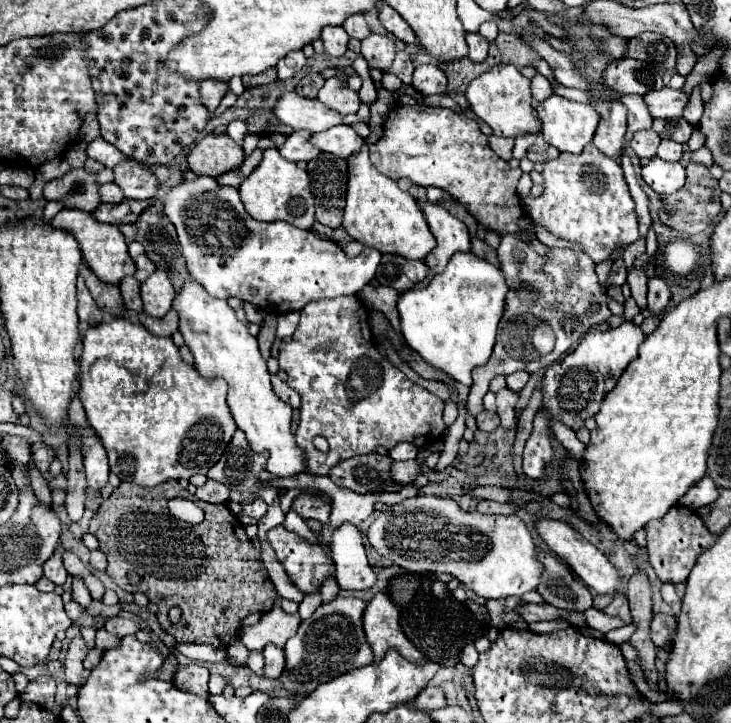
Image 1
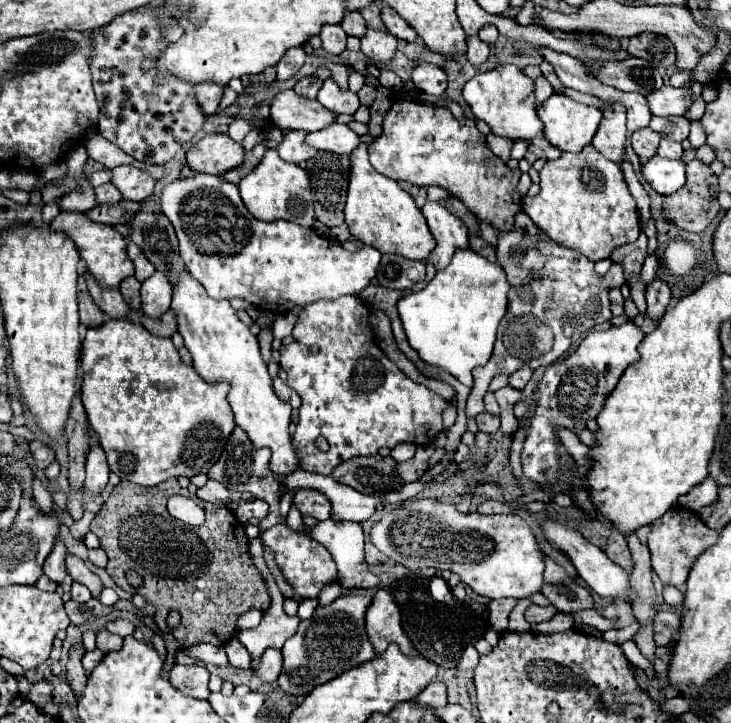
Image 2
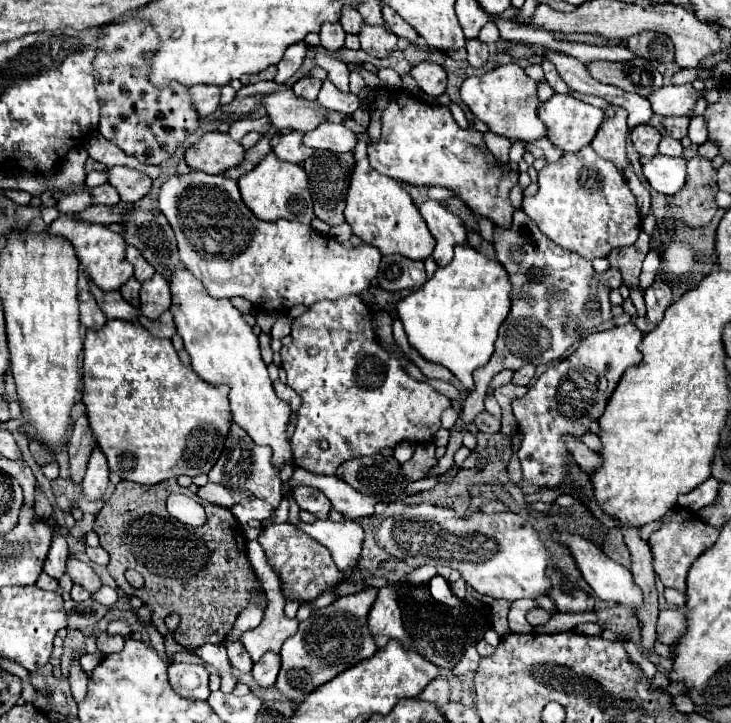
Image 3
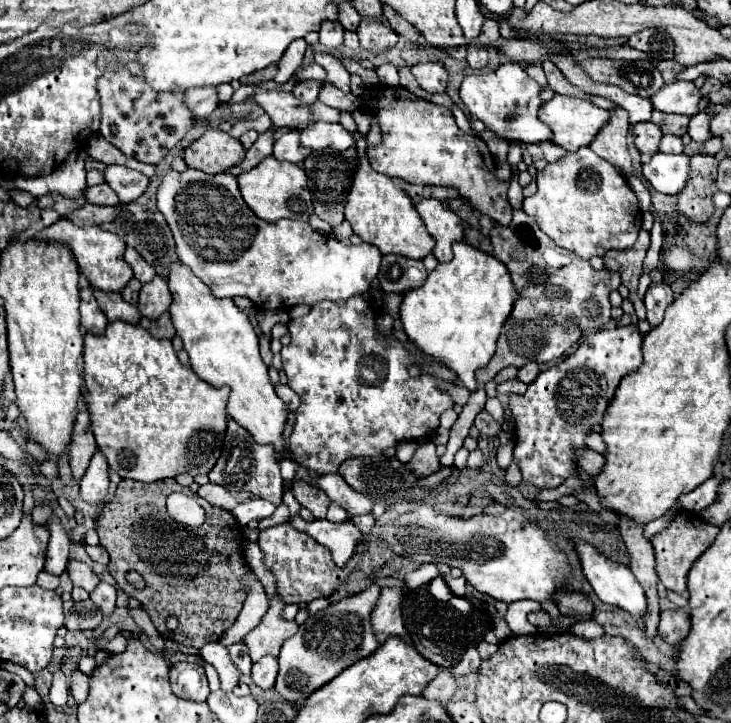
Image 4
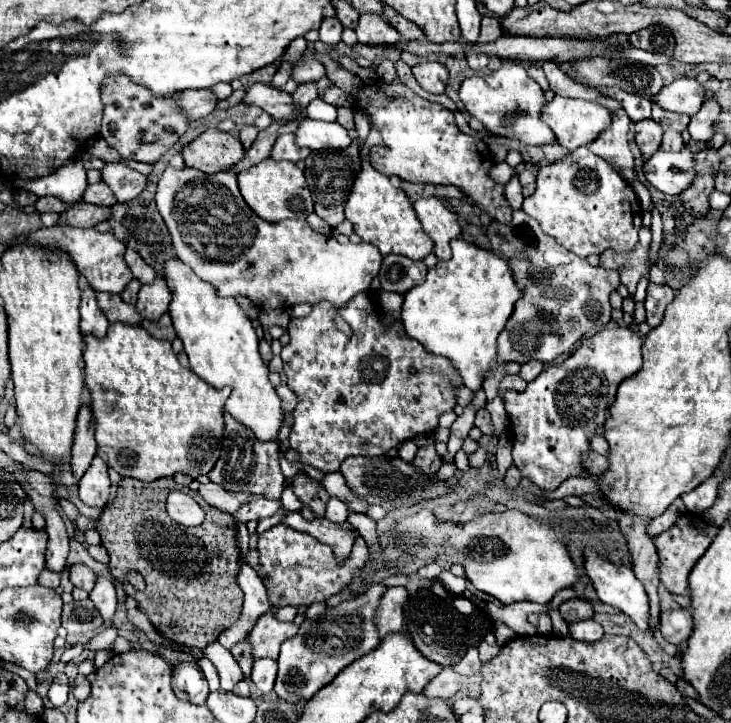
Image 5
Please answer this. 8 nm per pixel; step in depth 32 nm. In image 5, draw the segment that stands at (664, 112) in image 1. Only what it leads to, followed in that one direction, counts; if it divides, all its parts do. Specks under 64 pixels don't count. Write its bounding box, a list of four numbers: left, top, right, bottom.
[652,78,704,116]

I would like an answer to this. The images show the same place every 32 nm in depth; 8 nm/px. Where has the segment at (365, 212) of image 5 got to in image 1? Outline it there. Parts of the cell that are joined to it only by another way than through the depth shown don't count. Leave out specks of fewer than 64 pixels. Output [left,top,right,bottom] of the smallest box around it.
[342,144,436,260]

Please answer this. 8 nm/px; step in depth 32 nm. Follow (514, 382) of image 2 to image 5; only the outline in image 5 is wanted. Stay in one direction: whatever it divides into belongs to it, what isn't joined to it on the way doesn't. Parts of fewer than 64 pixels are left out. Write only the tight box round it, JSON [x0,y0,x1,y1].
[520,360,544,382]

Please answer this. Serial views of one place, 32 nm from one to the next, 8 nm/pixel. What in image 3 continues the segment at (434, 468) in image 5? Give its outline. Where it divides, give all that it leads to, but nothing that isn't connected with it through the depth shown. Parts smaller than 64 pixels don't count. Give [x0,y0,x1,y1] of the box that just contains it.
[400,442,436,480]

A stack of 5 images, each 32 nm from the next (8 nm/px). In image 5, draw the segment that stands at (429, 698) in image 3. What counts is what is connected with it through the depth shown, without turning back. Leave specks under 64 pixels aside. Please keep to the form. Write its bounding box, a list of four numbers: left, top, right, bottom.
[422,666,462,700]

